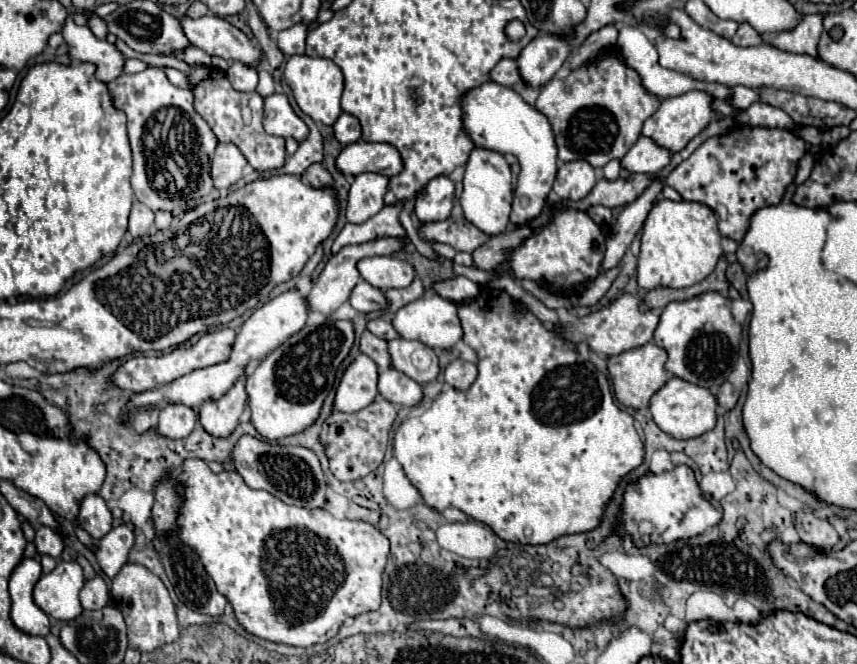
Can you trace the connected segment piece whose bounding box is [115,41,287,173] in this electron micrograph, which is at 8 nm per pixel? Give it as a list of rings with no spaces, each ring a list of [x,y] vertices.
[[[117,41],[115,45],[117,45],[117,49],[121,53],[127,53],[127,57],[143,59],[151,67],[175,67],[175,69],[183,71],[187,75],[189,87],[191,87],[191,91],[195,95],[195,103],[193,103],[195,111],[209,123],[209,127],[217,135],[219,143],[237,145],[239,151],[245,155],[247,163],[253,169],[263,173],[263,171],[279,169],[279,167],[285,165],[285,161],[287,161],[285,139],[265,133],[265,129],[263,129],[263,97],[259,93],[255,93],[255,91],[251,91],[251,93],[235,91],[231,87],[227,75],[221,69],[203,67],[203,65],[189,65],[189,63],[185,63],[185,61],[173,56],[135,53],[123,41]]]

